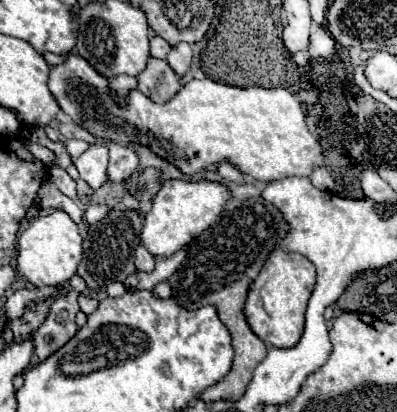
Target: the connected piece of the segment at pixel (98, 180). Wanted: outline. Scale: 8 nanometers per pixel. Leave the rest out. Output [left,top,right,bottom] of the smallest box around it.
[74,144,108,188]

